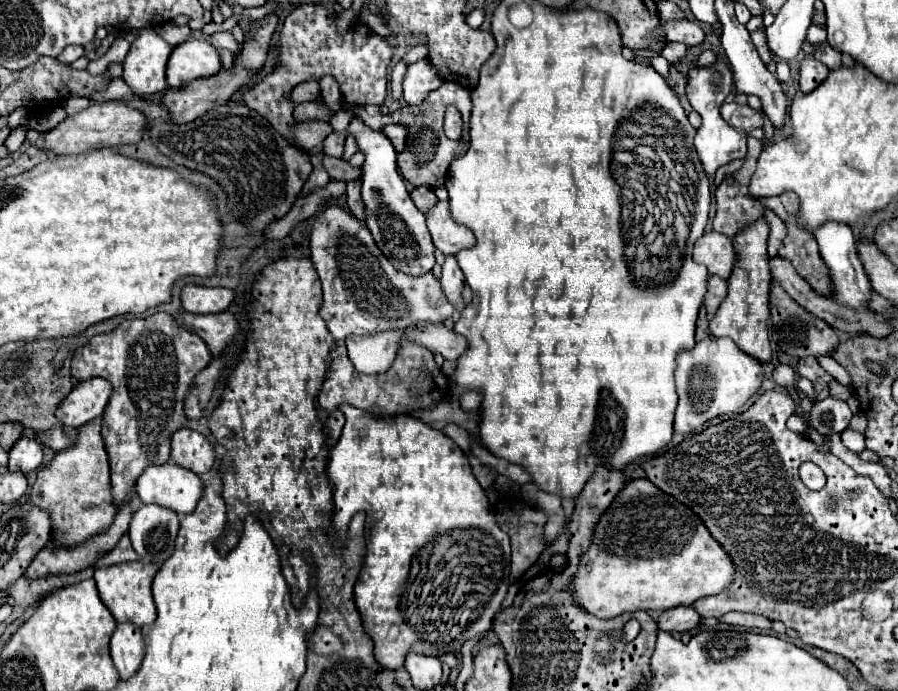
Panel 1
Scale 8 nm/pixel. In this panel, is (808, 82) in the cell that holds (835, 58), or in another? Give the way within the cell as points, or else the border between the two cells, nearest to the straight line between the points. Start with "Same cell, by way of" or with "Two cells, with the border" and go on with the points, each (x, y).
Two cells, with the border (814, 54), (816, 58), (819, 61), (822, 61), (830, 70)

